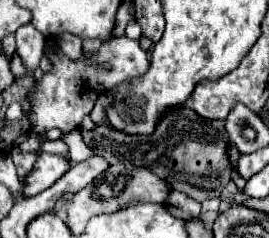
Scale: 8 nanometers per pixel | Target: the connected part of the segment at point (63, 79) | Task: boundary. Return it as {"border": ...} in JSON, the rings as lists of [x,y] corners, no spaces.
{"border":[[[126,36],[112,38],[110,42],[102,44],[96,56],[88,56],[88,60],[70,60],[60,50],[48,54],[54,68],[44,74],[42,80],[36,82],[32,92],[32,108],[30,120],[32,130],[42,132],[50,128],[60,128],[62,132],[80,126],[82,118],[92,112],[98,94],[112,90],[124,80],[142,76],[148,70],[148,52],[140,46],[138,40],[130,40]]]}

